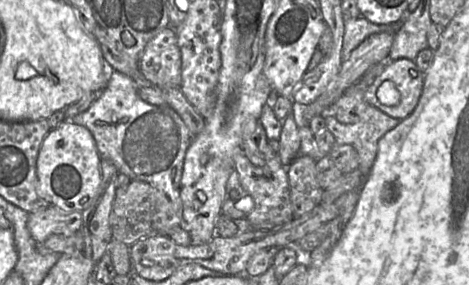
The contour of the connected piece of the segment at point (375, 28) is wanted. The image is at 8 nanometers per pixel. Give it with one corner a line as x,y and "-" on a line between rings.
363,16
356,19
345,18
344,36
342,45
342,62
351,55
351,52
367,37
380,32
396,34
402,21
392,24
378,25
370,22

